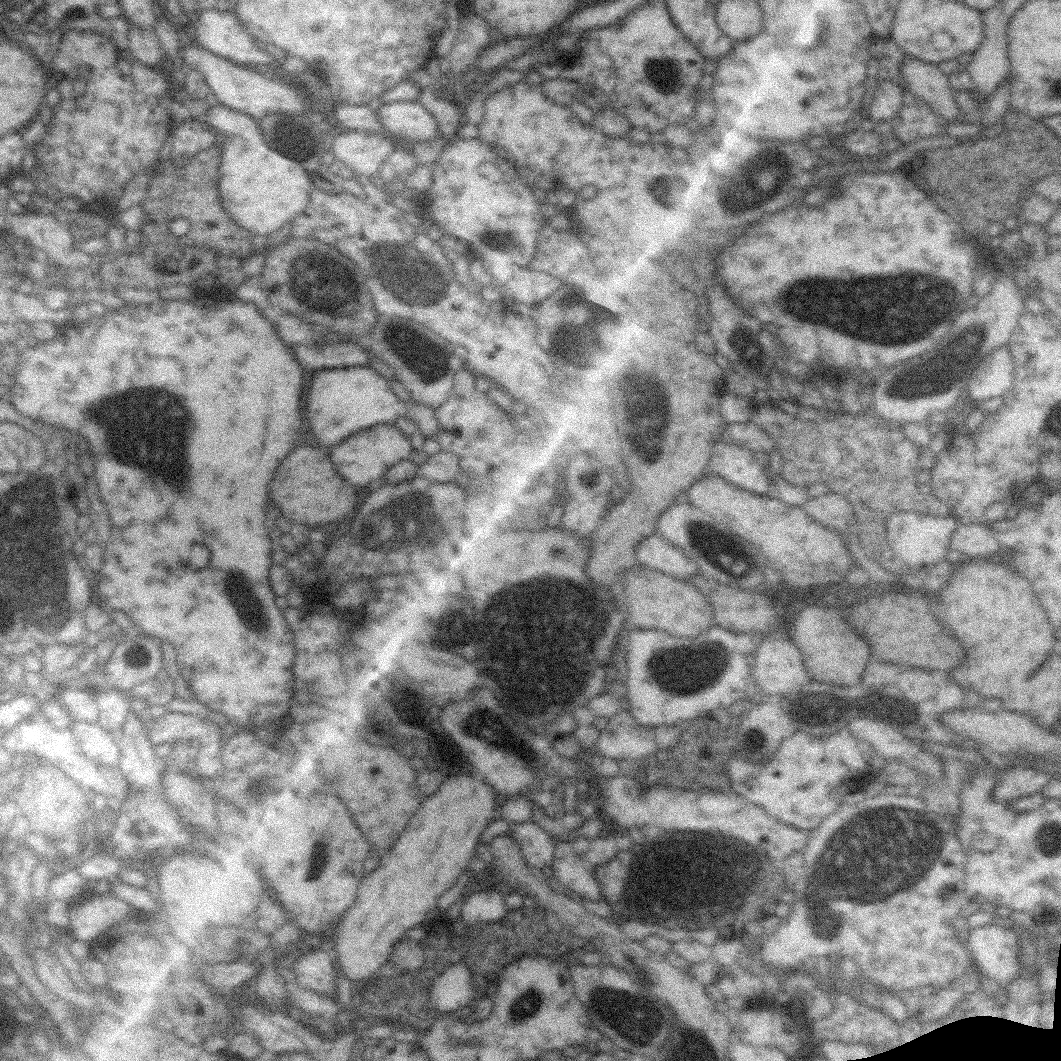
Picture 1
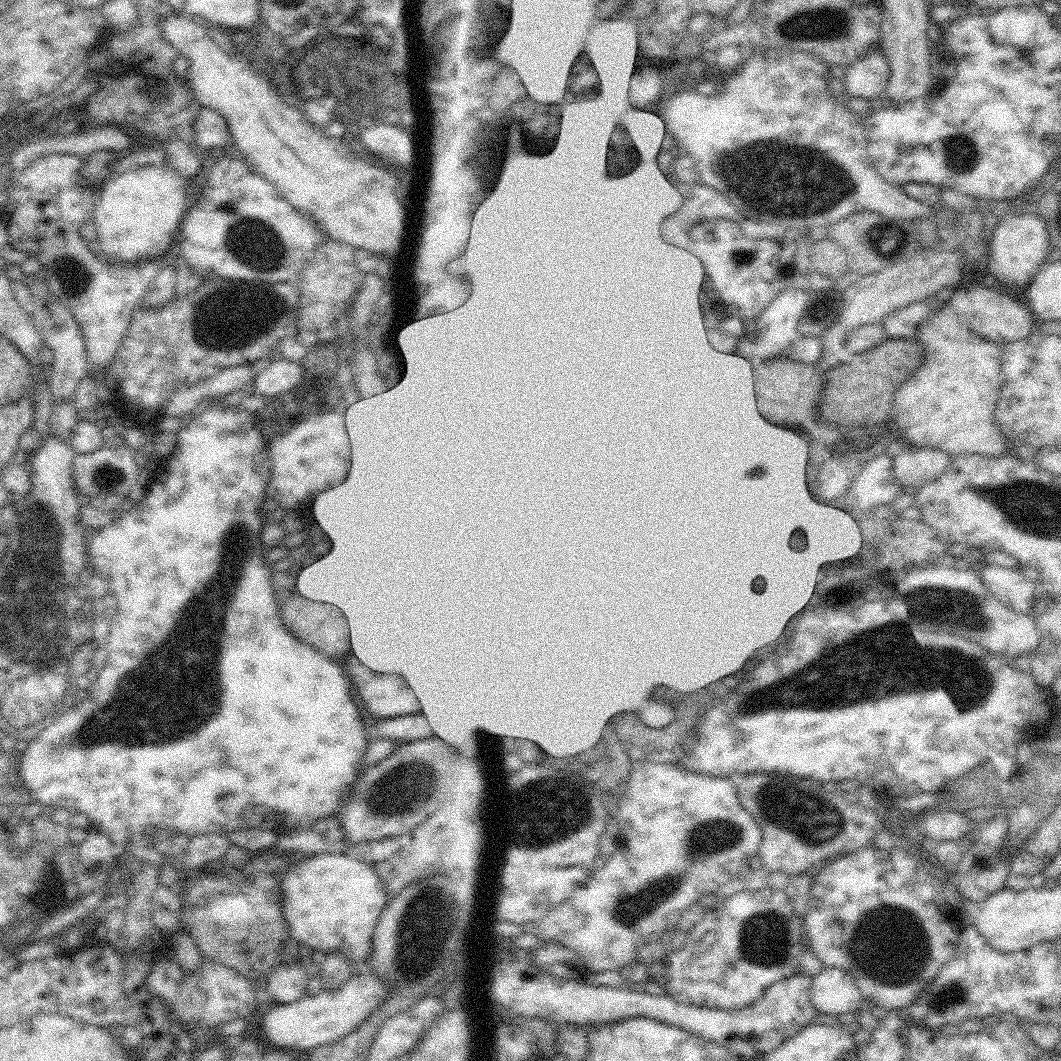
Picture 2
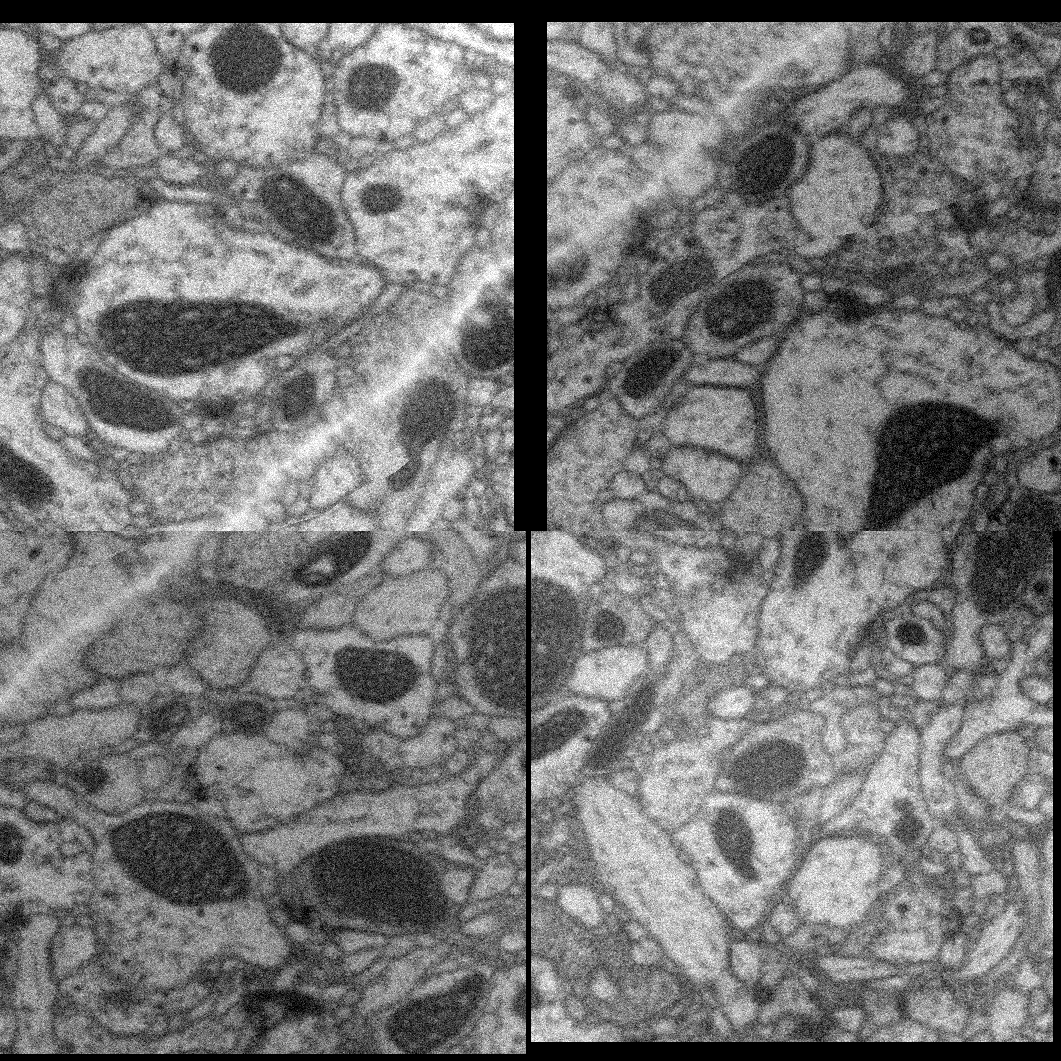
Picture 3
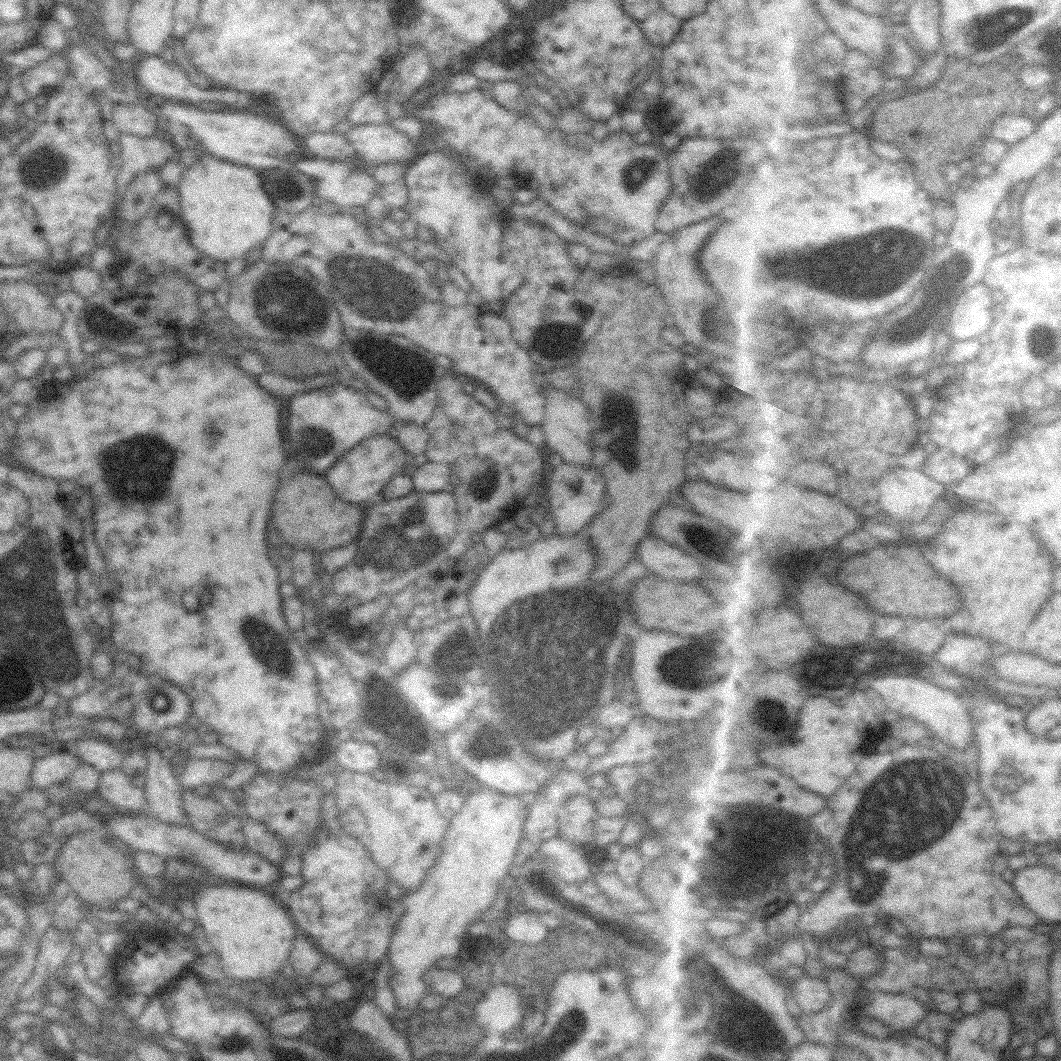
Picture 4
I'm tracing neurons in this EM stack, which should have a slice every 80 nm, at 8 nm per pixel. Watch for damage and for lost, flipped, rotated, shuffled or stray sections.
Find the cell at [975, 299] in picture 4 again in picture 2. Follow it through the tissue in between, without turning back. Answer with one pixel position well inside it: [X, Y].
[1013, 588]

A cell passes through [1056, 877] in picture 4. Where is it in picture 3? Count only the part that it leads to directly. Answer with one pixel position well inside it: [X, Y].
[72, 947]

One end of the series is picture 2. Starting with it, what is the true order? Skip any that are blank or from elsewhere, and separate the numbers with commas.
2, 3, 1, 4

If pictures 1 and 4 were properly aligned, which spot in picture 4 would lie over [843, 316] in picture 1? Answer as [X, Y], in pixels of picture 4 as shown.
[813, 280]

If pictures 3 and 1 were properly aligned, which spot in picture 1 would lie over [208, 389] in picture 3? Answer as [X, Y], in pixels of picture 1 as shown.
[844, 360]

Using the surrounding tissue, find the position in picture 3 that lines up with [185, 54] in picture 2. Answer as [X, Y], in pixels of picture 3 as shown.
[760, 1035]

